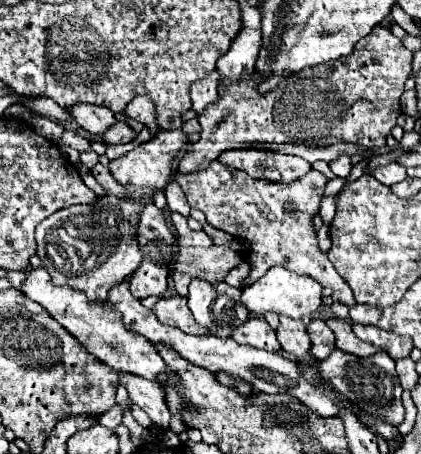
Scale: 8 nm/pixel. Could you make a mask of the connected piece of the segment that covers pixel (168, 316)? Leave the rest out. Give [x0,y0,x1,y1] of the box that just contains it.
[152,294,210,336]

